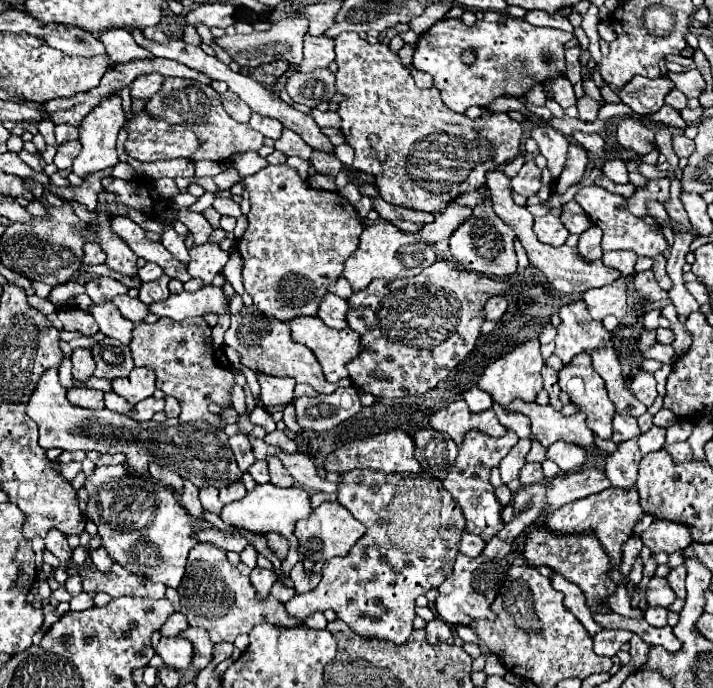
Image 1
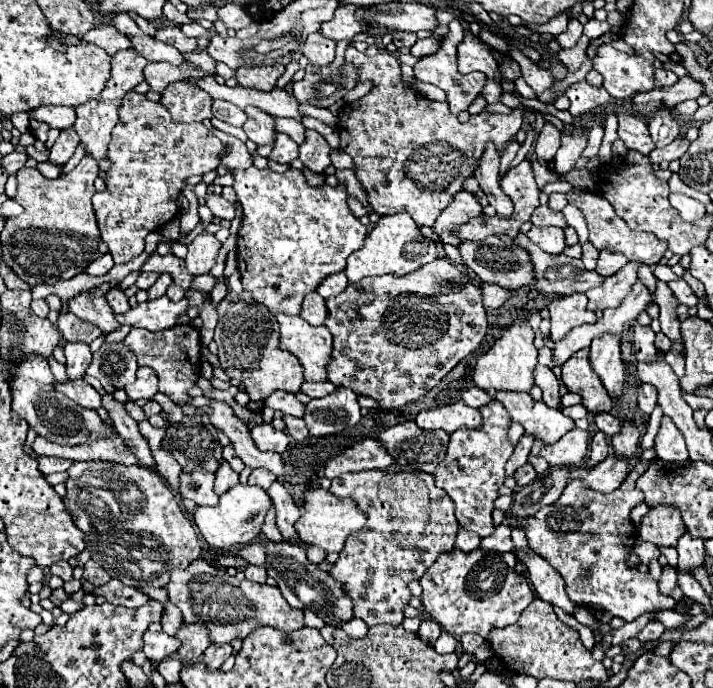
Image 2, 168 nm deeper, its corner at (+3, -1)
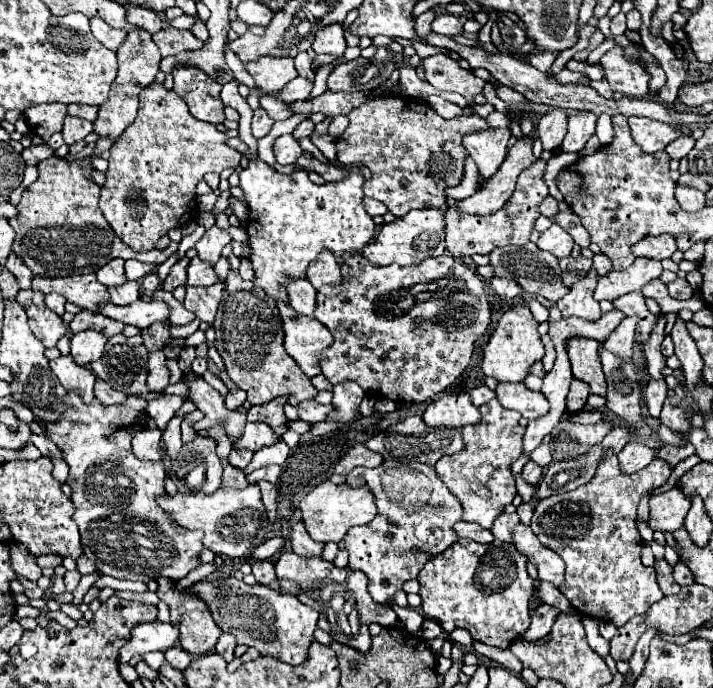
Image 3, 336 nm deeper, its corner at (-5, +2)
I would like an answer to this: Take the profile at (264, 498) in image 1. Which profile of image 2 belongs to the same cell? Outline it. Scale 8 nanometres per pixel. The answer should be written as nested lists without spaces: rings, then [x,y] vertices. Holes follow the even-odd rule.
[[[239,484],[237,488],[225,492],[219,498],[217,506],[199,506],[193,512],[193,520],[199,526],[203,538],[207,544],[215,550],[235,550],[241,544],[249,544],[259,536],[261,525],[265,520],[267,510],[273,506],[271,496],[261,488],[261,486],[249,486],[249,484]]]

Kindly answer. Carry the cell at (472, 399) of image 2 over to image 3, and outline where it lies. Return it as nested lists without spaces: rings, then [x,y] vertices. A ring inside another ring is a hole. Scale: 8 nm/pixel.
[[[479,385],[479,387],[475,387],[475,389],[471,391],[471,401],[473,401],[475,407],[481,407],[483,403],[491,401],[493,397],[495,397],[495,393],[493,393],[487,385]]]

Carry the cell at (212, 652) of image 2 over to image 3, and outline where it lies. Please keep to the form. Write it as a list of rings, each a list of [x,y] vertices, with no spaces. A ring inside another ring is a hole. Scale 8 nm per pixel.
[[[221,633],[219,641],[217,641],[217,645],[215,645],[215,651],[217,651],[223,659],[227,659],[227,663],[231,663],[231,661],[235,659],[235,655],[233,655],[235,645],[237,645],[237,641],[235,641],[233,635],[229,635],[229,633]]]

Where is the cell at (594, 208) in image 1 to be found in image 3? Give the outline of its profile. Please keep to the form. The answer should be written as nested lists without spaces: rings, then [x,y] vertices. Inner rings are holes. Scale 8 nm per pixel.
[[[659,235],[659,237],[645,237],[631,251],[637,257],[651,257],[651,259],[667,259],[677,251],[673,235]]]

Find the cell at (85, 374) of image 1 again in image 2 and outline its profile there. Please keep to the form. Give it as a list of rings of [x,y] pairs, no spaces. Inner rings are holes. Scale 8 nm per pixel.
[[[67,342],[65,344],[65,356],[67,356],[67,376],[71,380],[77,380],[77,378],[83,378],[87,368],[89,368],[89,362],[91,362],[91,350],[87,344],[79,342],[79,344],[71,344]]]

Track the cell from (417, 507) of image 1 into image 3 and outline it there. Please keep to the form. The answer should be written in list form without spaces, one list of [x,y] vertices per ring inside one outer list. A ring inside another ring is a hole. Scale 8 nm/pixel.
[[[391,459],[375,469],[359,467],[349,473],[347,483],[351,487],[367,485],[377,503],[375,519],[363,527],[351,527],[345,535],[349,567],[367,575],[369,593],[377,603],[389,605],[387,599],[391,599],[405,581],[415,579],[431,557],[457,541],[453,525],[461,521],[461,503],[439,481],[435,469],[421,463],[397,463]]]

